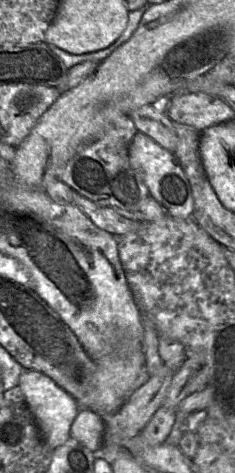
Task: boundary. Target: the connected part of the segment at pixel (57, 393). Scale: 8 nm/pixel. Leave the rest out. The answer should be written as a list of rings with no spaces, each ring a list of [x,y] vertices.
[[[24,371],[19,377],[18,387],[21,389],[47,445],[52,450],[63,445],[69,439],[71,426],[79,413],[79,405],[76,400],[50,377],[39,371]]]

